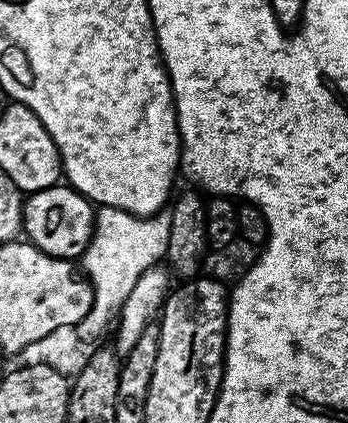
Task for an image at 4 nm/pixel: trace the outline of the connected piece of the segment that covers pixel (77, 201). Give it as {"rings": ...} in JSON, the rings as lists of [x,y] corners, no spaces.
{"rings":[[[59,183],[29,194],[22,202],[22,227],[31,245],[49,257],[78,259],[90,245],[94,236],[96,209],[81,193],[69,184]]]}

